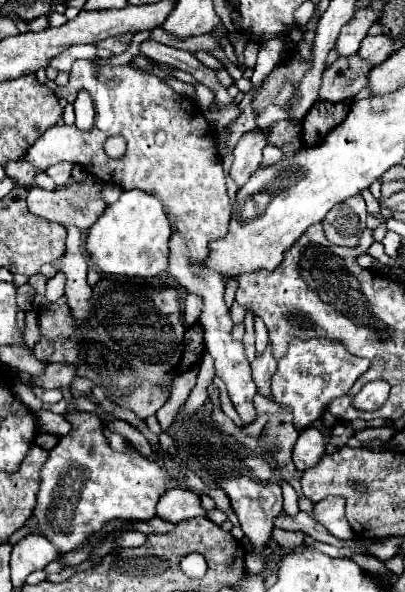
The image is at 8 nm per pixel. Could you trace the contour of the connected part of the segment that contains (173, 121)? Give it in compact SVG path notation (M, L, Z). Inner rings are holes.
M76 60L68 84L54 93L58 98L74 103L80 90L86 90L94 100L100 126L82 132L74 124L54 125L26 150L24 158L36 170L46 170L58 162L80 164L86 174L102 184L114 184L122 190L140 188L162 200L164 212L174 228L170 236L168 270L180 286L204 300L200 324L204 328L206 350L214 358L216 374L224 380L242 426L252 424L256 420L252 404L256 384L242 342L236 342L230 334L234 324L230 310L224 304L224 280L220 280L214 270L198 264L208 256L208 242L224 236L230 222L230 198L226 194L226 176L216 150L214 130L193 101L176 94L158 76L142 74L130 66L102 66L96 74L96 66L90 60ZM116 134L124 136L128 142L126 156L120 160L114 160L104 152L106 138Z

